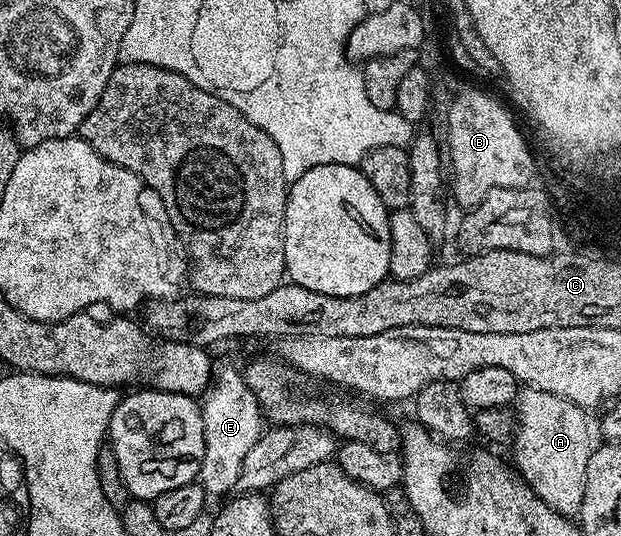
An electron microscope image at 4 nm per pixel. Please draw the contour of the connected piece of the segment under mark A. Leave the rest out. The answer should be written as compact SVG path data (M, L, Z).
M524 389L517 398L517 429L513 439L515 446L514 469L518 477L526 482L527 487L536 494L549 508L574 519L581 508L581 500L585 496L585 472L589 468L589 456L593 449L591 442L591 426L587 423L588 411L584 407L573 404L561 396L553 396L544 390Z

